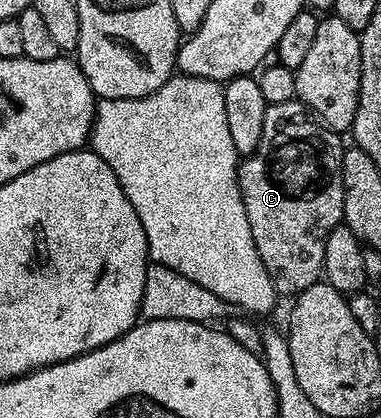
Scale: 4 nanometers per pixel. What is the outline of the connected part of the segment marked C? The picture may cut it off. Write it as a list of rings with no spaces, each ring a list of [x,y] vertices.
[[[300,101],[269,104],[264,116],[264,132],[253,154],[241,159],[238,167],[238,187],[256,240],[256,252],[264,260],[264,268],[274,285],[275,295],[297,296],[312,288],[323,277],[324,244],[332,228],[343,225],[344,180],[342,152],[344,143],[339,135],[322,125]]]

